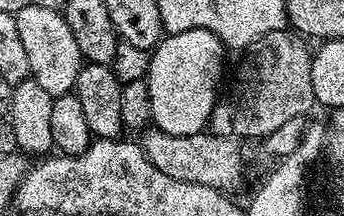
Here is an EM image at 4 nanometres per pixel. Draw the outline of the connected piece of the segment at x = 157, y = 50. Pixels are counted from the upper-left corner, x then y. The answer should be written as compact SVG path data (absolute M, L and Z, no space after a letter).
M205 28L167 34L150 51L145 77L154 129L173 136L193 136L208 129L220 93L219 65L223 62L223 53L222 40Z

